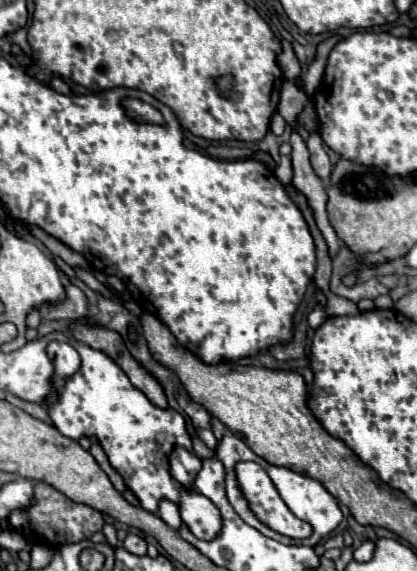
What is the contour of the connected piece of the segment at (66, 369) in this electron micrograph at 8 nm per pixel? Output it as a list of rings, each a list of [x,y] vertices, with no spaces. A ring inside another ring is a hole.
[[[51,341],[47,347],[47,355],[55,371],[51,377],[51,393],[45,397],[45,405],[53,405],[59,401],[59,393],[65,387],[67,379],[71,379],[75,371],[79,371],[81,357],[75,351],[75,347],[71,347],[69,343],[61,343],[61,341]]]

